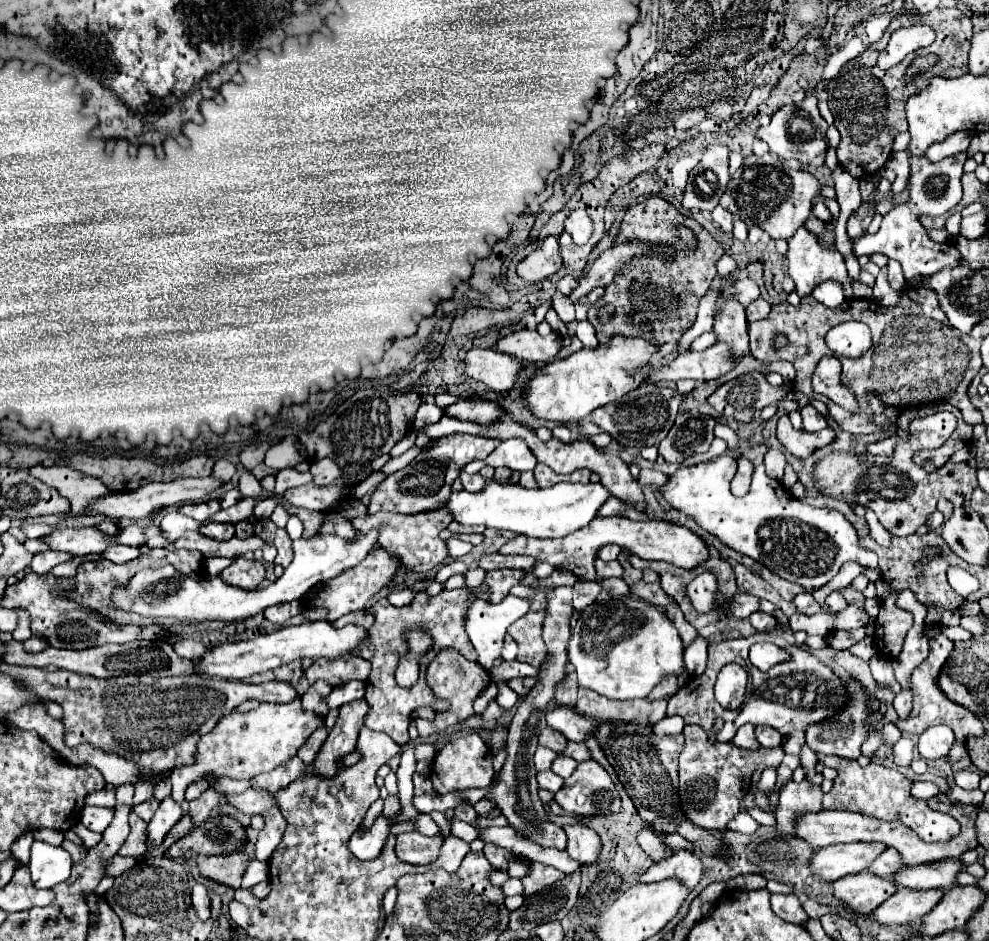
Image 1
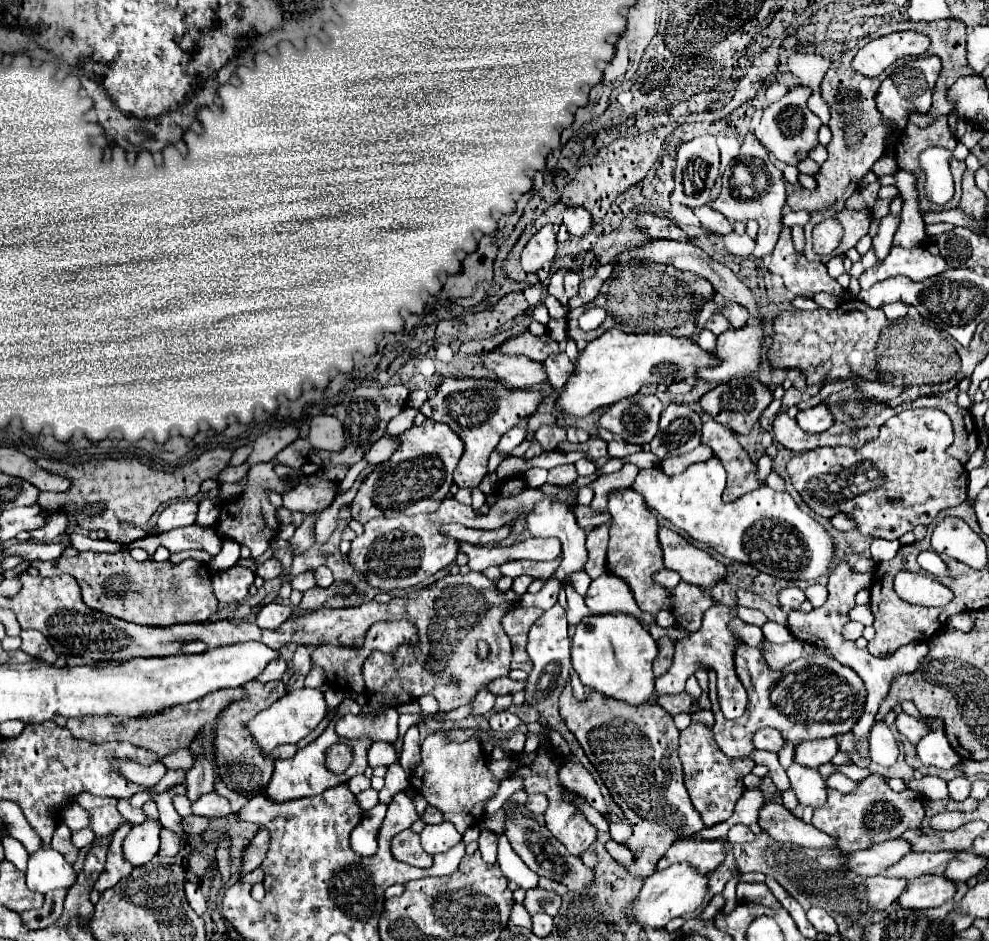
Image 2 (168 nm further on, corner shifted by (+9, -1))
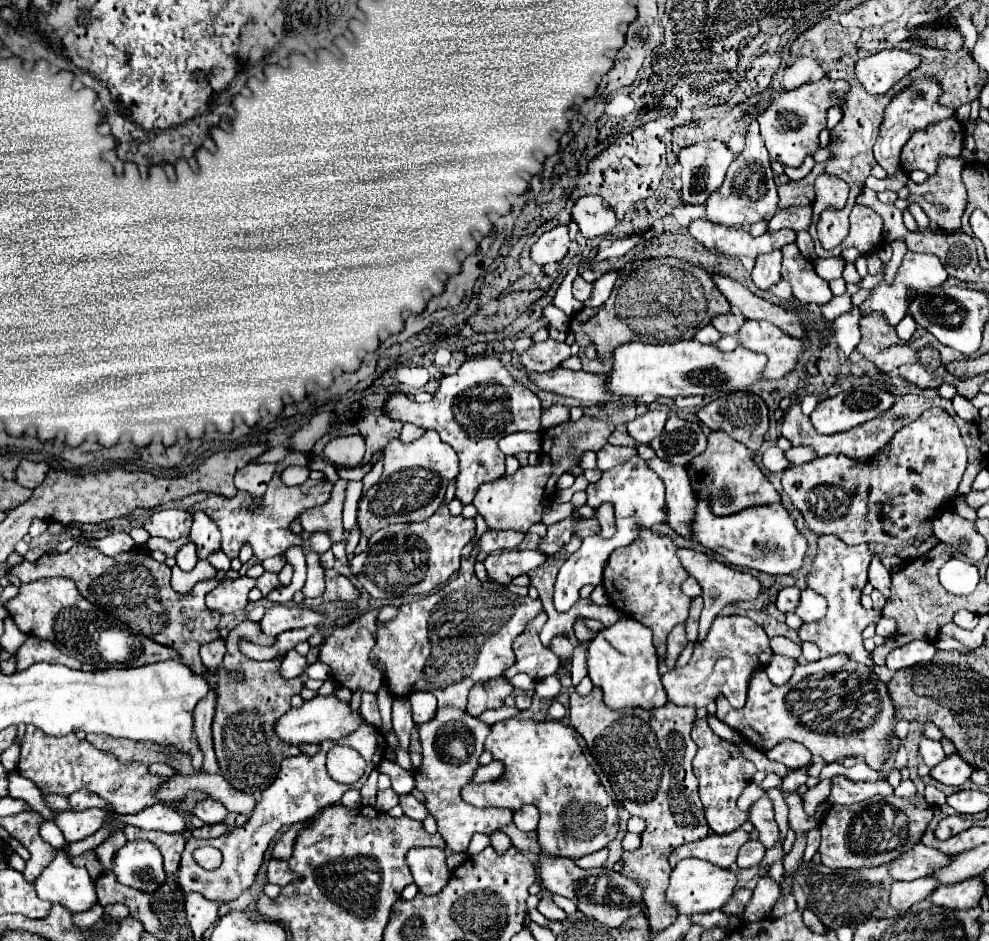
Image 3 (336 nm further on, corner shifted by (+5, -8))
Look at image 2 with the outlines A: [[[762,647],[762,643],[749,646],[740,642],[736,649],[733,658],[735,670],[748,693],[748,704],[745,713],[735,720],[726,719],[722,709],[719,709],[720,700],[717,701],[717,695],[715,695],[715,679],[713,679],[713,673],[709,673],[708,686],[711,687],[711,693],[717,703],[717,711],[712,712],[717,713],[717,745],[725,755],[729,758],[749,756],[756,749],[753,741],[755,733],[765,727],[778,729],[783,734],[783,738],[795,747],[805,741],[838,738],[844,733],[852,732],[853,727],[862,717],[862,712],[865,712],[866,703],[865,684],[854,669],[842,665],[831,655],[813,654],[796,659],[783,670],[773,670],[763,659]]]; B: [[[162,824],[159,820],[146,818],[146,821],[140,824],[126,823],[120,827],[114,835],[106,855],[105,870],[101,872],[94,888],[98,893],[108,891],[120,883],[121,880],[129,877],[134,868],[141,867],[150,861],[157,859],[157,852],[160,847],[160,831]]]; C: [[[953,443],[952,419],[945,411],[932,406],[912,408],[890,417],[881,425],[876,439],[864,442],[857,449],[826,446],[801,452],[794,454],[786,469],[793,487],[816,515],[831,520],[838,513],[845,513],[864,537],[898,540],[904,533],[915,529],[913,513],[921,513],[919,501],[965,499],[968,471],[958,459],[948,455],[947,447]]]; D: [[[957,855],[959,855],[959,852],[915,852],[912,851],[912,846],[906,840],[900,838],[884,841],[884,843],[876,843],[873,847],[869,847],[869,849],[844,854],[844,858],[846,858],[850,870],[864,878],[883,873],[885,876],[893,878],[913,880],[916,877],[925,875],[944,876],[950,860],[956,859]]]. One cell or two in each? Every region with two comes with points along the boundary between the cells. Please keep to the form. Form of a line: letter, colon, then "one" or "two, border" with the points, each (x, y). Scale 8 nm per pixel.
A: one
B: two, border (132, 824), (122, 840), (121, 850), (123, 857), (134, 867)
C: one
D: two, border (912, 851), (905, 854), (896, 863), (891, 864), (882, 872)

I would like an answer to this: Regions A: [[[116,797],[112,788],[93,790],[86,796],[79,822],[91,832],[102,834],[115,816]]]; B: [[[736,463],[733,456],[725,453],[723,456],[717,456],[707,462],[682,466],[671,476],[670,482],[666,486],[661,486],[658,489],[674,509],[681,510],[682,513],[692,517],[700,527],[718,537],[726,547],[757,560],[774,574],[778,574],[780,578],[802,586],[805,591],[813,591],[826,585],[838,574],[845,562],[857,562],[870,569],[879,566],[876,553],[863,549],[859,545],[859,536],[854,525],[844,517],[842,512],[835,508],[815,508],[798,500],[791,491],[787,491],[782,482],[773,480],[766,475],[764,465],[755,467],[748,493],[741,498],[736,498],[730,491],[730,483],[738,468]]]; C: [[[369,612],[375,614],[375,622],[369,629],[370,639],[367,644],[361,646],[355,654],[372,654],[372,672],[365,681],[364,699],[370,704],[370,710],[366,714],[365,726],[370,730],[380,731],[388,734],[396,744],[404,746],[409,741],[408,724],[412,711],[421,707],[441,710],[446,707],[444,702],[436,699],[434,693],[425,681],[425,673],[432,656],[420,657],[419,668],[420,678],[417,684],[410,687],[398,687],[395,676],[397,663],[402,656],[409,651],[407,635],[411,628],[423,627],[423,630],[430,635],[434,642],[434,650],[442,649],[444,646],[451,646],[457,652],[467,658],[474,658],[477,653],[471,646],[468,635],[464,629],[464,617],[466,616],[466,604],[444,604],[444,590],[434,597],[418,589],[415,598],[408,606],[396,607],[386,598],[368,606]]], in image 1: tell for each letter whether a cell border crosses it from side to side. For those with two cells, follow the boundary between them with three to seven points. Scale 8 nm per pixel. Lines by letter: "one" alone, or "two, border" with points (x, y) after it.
A: two, border (85, 805), (102, 805), (112, 808)
B: one
C: one

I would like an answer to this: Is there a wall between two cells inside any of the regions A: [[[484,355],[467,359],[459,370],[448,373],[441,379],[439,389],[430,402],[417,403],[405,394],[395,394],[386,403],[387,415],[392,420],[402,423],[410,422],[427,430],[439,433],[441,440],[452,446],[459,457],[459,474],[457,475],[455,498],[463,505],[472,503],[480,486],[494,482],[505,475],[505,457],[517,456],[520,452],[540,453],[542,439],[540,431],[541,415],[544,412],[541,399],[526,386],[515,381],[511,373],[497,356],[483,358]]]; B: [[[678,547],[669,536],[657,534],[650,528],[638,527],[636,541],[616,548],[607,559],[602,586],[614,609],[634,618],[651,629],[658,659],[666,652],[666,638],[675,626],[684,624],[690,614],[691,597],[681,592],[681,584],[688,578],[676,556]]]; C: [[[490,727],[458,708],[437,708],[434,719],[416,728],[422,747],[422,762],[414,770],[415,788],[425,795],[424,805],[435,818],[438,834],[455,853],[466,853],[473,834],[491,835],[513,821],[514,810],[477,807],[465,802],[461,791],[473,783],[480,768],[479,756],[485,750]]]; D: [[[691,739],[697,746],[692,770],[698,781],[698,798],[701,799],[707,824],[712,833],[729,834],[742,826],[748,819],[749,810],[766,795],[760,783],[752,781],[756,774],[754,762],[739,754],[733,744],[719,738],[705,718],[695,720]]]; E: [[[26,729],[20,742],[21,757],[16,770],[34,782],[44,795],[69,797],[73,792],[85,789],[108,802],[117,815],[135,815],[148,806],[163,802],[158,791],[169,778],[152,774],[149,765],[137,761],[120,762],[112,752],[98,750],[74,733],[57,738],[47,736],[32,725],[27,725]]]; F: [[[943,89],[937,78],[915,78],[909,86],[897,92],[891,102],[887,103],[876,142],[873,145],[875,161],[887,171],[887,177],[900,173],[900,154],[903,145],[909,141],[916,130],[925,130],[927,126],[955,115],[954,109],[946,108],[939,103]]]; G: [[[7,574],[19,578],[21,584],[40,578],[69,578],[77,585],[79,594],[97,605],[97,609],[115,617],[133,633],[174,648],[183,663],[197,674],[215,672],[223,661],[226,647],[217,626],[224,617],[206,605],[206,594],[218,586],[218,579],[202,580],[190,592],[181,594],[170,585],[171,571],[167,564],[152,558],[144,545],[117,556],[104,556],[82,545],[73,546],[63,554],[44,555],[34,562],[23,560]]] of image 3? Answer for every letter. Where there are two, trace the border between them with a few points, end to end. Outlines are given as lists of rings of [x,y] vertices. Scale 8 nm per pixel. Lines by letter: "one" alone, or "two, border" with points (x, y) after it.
A: two, border (539, 432), (517, 431), (505, 435), (497, 445), (506, 455)
B: one
C: one
D: two, border (752, 781), (736, 800), (736, 805), (742, 811), (748, 812)
E: one
F: one
G: two, border (221, 636), (214, 640), (208, 640), (199, 648), (199, 657), (207, 671)

